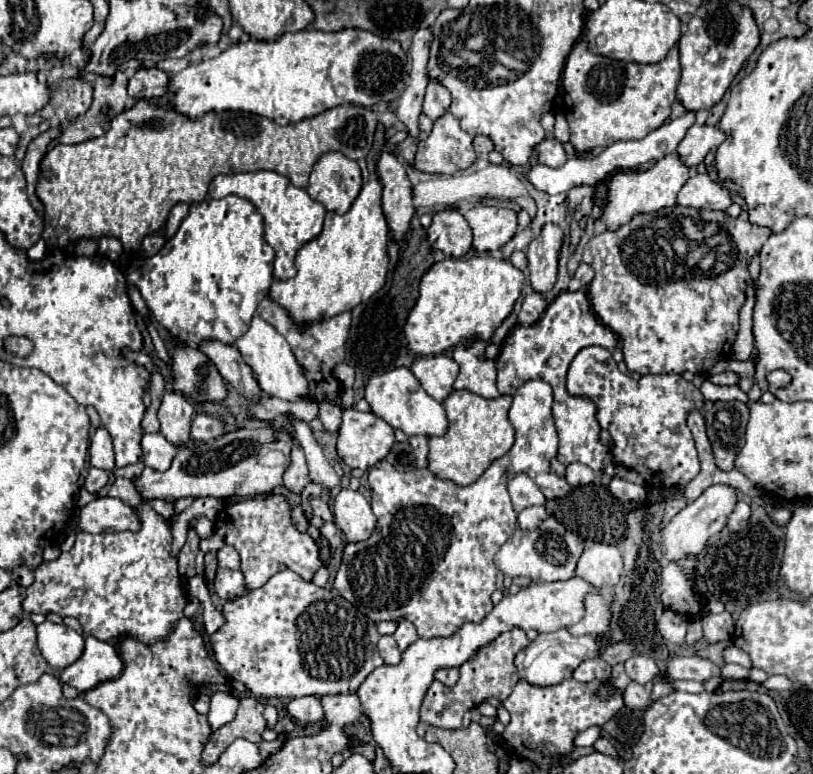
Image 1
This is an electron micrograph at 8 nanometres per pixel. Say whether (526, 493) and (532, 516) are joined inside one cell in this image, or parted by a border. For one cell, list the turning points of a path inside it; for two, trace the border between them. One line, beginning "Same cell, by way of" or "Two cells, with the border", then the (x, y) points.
Two cells, with the border (516, 514), (519, 514), (521, 511), (523, 511), (523, 509), (526, 509), (527, 507), (545, 506)

